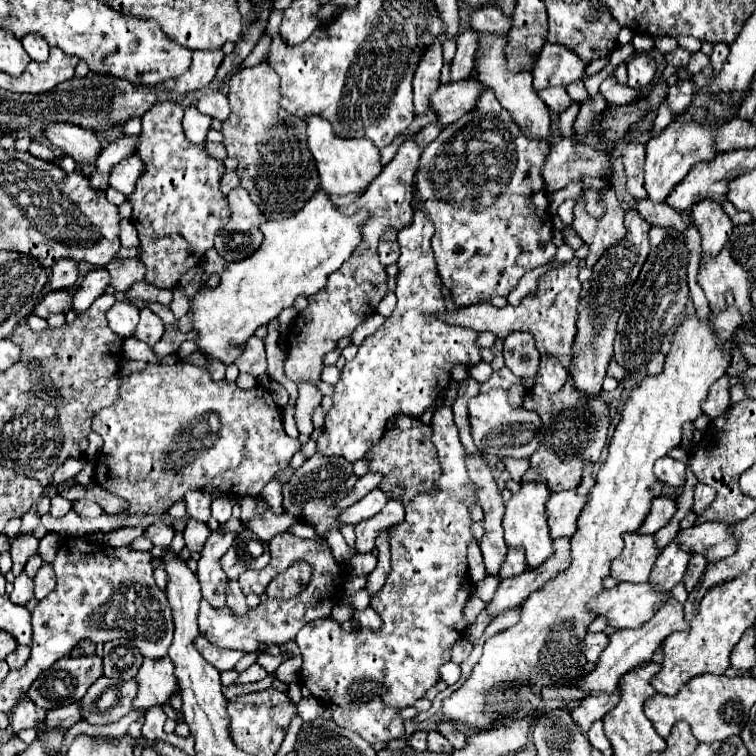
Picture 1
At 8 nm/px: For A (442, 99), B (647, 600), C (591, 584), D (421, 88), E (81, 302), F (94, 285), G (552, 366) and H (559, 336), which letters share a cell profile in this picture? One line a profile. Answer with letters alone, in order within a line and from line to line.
A
B
C
D
E F
G
H

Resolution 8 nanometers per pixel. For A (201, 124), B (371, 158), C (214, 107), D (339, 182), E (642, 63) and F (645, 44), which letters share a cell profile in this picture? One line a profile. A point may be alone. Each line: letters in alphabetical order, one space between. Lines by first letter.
A
B D
C
E
F

